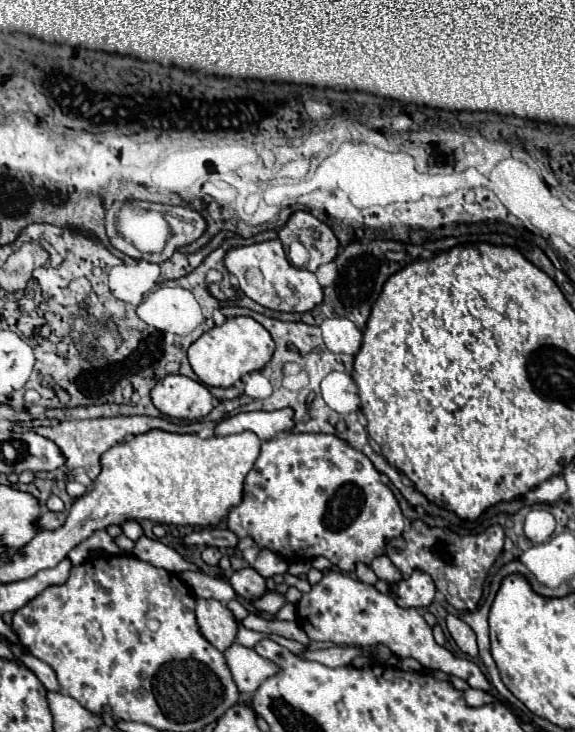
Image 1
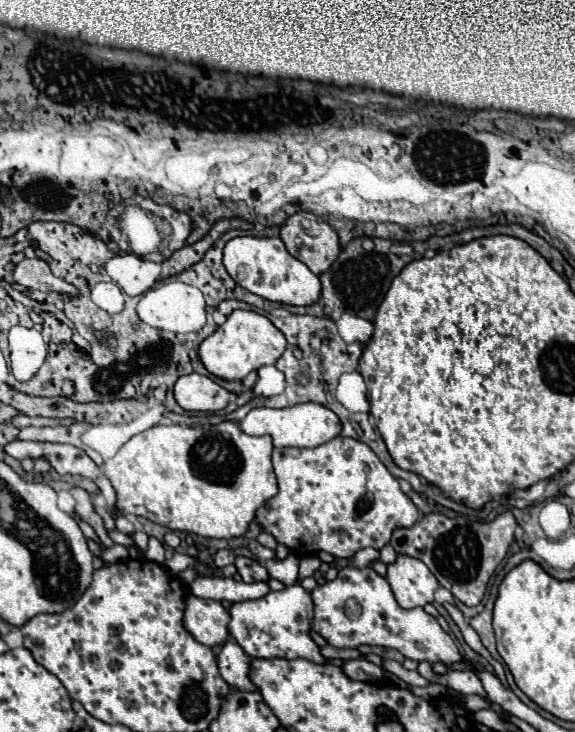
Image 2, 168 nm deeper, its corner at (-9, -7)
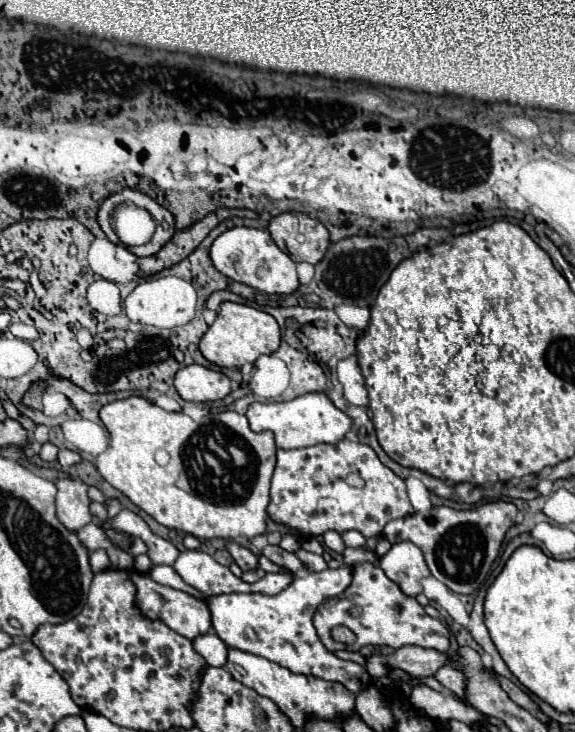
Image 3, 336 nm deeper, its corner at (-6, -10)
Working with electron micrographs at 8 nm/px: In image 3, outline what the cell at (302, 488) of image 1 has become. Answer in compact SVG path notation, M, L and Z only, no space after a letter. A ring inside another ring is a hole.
M343 438L333 446L315 444L299 450L277 450L277 466L273 472L271 502L267 506L267 514L273 522L283 524L285 528L289 528L291 534L297 534L299 538L317 538L323 536L327 530L337 530L339 534L347 530L357 530L365 538L379 538L389 520L411 516L413 506L409 504L405 482L399 476L395 476L387 466L381 464L371 446ZM351 472L359 474L365 480L363 488L353 488L347 484L345 478Z

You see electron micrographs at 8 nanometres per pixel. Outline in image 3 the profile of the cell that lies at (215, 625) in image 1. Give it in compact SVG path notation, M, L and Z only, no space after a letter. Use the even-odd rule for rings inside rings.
M133 572L131 580L137 586L137 606L141 608L141 612L147 618L163 620L171 630L175 630L177 634L181 634L181 636L185 636L189 640L195 640L197 636L203 636L203 634L209 632L209 628L211 628L211 612L209 612L209 606L201 598L195 598L191 594L173 590L173 588L163 586L163 584L157 584L147 574Z

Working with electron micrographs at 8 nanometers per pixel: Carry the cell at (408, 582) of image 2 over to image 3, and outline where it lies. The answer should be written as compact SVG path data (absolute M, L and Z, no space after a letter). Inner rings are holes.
M399 542L395 544L383 558L379 568L393 580L405 596L419 596L423 592L421 580L431 576L425 564L423 552L413 542Z

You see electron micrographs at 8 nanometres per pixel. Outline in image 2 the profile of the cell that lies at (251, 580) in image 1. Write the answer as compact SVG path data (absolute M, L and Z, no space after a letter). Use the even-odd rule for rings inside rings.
M236 557L236 569L242 575L244 583L254 583L254 581L266 581L268 579L268 571L256 561L256 559L248 559L248 557Z

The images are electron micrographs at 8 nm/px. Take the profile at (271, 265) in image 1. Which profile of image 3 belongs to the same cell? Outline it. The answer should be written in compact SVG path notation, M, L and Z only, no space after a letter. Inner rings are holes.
M231 228L223 232L211 246L211 260L215 268L235 282L247 284L267 294L293 294L299 288L297 264L277 248L269 232L257 228Z

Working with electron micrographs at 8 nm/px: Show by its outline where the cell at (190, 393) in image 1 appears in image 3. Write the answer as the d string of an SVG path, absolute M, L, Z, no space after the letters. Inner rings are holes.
M185 366L175 374L175 388L183 400L189 402L215 402L231 392L227 376L207 370L203 366Z

